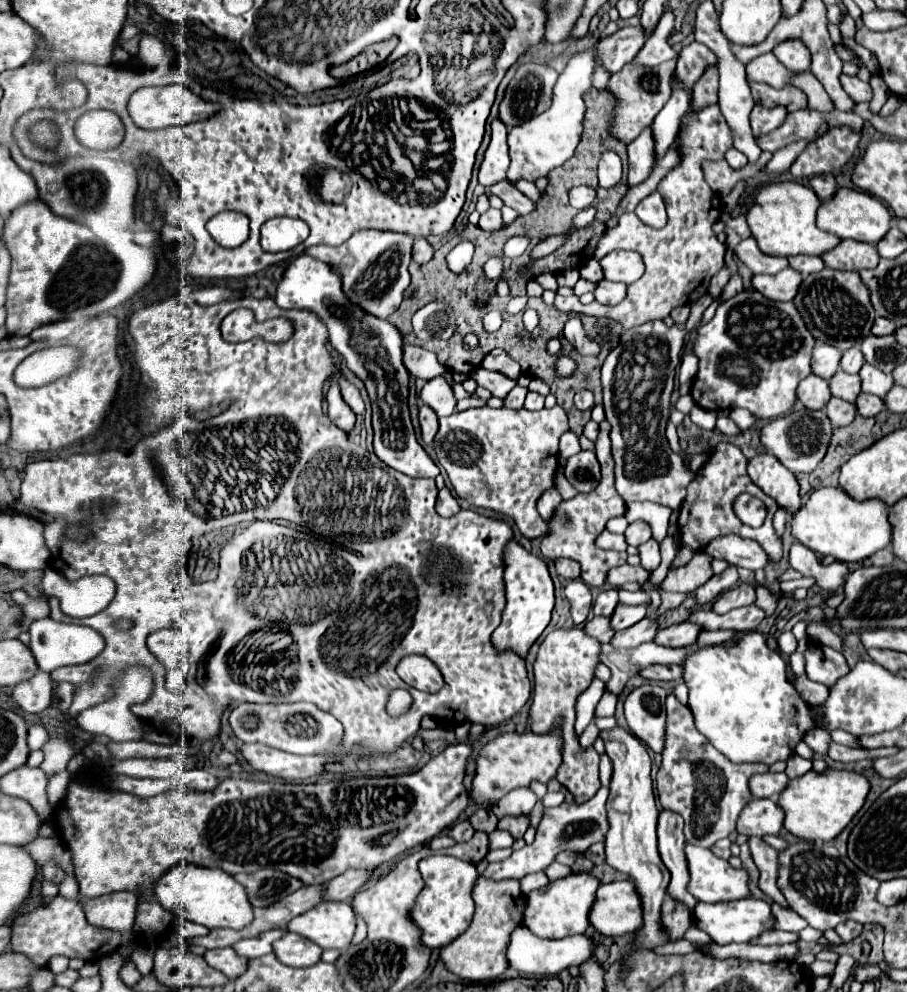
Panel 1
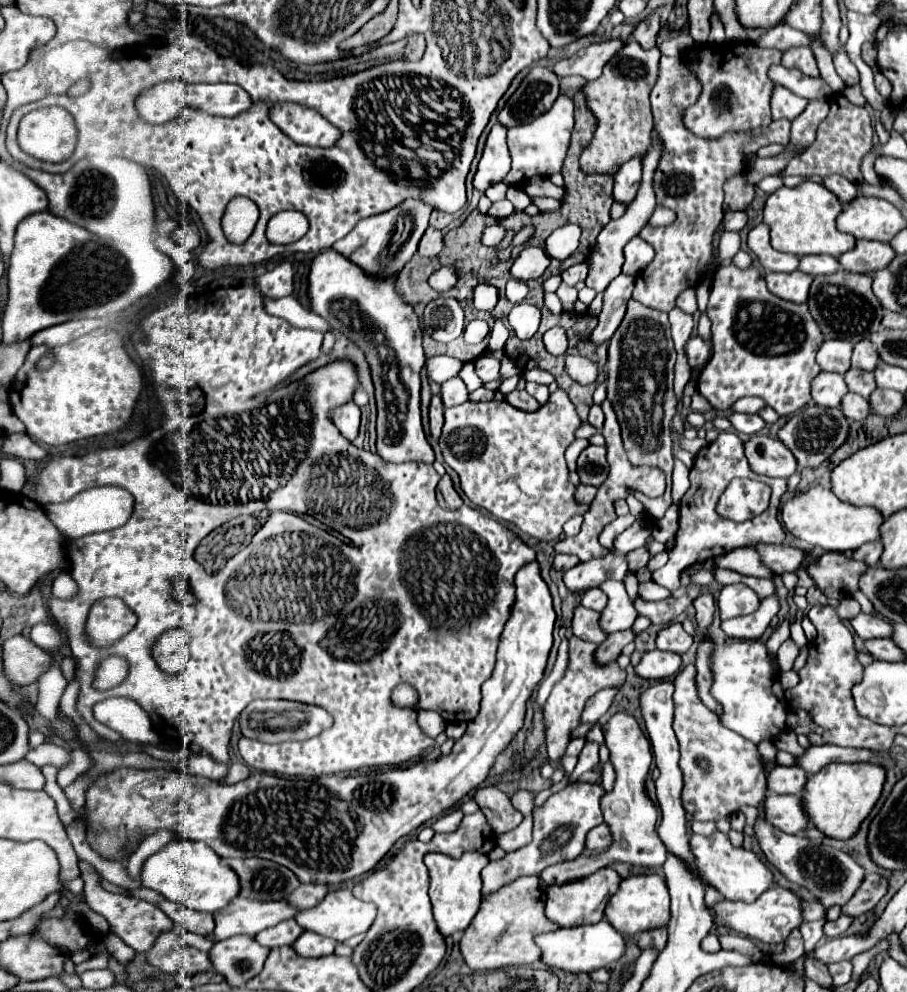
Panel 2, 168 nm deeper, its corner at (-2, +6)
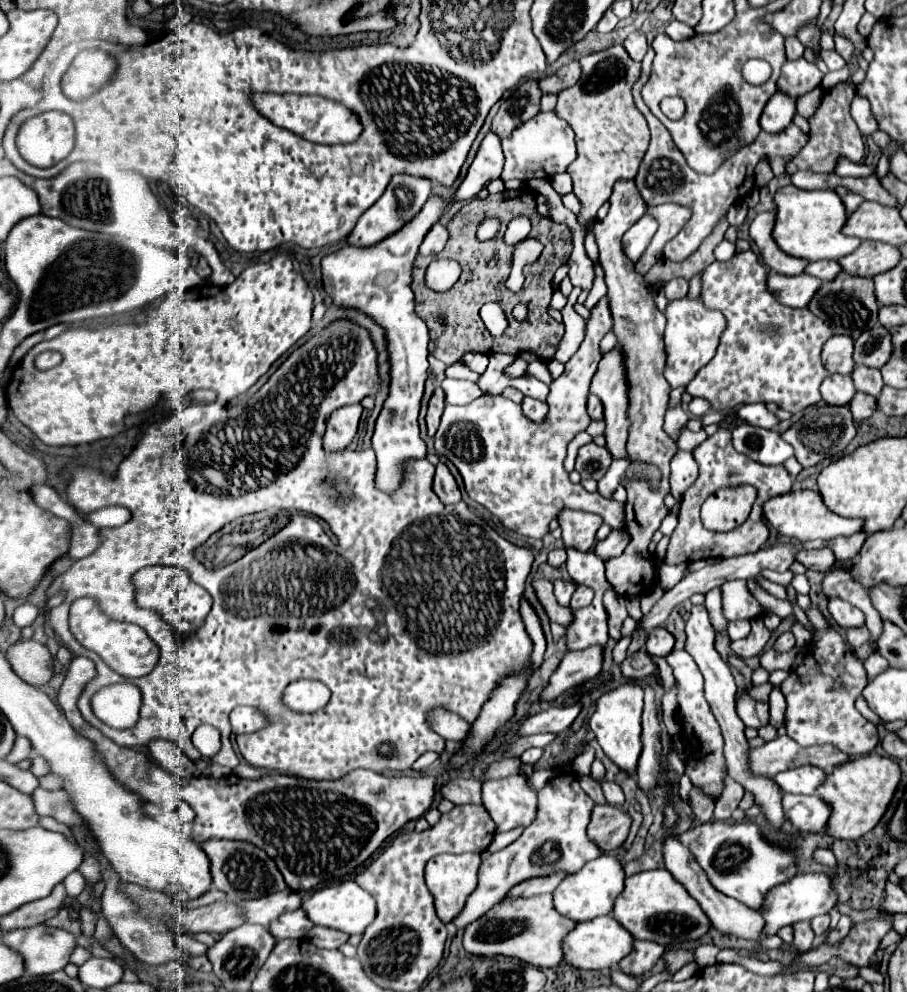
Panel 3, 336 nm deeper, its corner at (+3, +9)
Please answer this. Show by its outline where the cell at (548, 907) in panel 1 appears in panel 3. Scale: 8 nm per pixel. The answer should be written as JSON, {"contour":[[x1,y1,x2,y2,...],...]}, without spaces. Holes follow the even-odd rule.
{"contour":[[603,854,597,860,585,864,579,872,563,878,563,882,553,892,555,908,557,908,557,912,561,912,563,916,567,916,575,922,589,922,597,916,609,914,613,910,615,898,623,890,623,880,625,880,625,872,623,872,621,862,615,856]]}

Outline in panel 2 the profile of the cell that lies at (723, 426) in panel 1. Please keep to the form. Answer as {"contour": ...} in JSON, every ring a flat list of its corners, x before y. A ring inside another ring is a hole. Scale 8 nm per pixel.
{"contour":[[730,413,728,421,738,433,746,433,746,435,754,435,766,425,758,415,748,415,748,413]]}

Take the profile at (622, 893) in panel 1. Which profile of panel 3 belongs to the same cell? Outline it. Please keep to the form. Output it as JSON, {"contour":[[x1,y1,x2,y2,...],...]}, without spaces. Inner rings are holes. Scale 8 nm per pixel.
{"contour":[[663,868,625,878,625,888,615,900,613,916,619,924,623,924,625,930,633,932,633,938,653,940,665,946,697,940,711,928,711,920,705,916,697,900,693,900,693,896]]}

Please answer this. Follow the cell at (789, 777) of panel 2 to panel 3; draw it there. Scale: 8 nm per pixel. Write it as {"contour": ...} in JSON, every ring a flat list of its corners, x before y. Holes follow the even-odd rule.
{"contour":[[799,766,775,776,775,782,785,794,815,794,823,780,825,772,817,766]]}

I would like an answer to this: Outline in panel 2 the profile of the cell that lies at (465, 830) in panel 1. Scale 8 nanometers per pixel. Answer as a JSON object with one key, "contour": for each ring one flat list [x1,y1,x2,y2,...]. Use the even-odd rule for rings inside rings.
{"contour":[[454,809,454,811,450,811,448,815,436,819,436,821,432,823,432,829,434,829,436,833,454,833,454,831,460,827,462,819,464,819,464,813,462,813,460,809]]}

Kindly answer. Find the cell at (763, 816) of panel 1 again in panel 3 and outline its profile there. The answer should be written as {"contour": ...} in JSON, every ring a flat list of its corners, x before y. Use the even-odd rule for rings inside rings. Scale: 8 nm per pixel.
{"contour":[[783,796,783,812,799,832,819,832,831,814,831,806,819,796]]}

